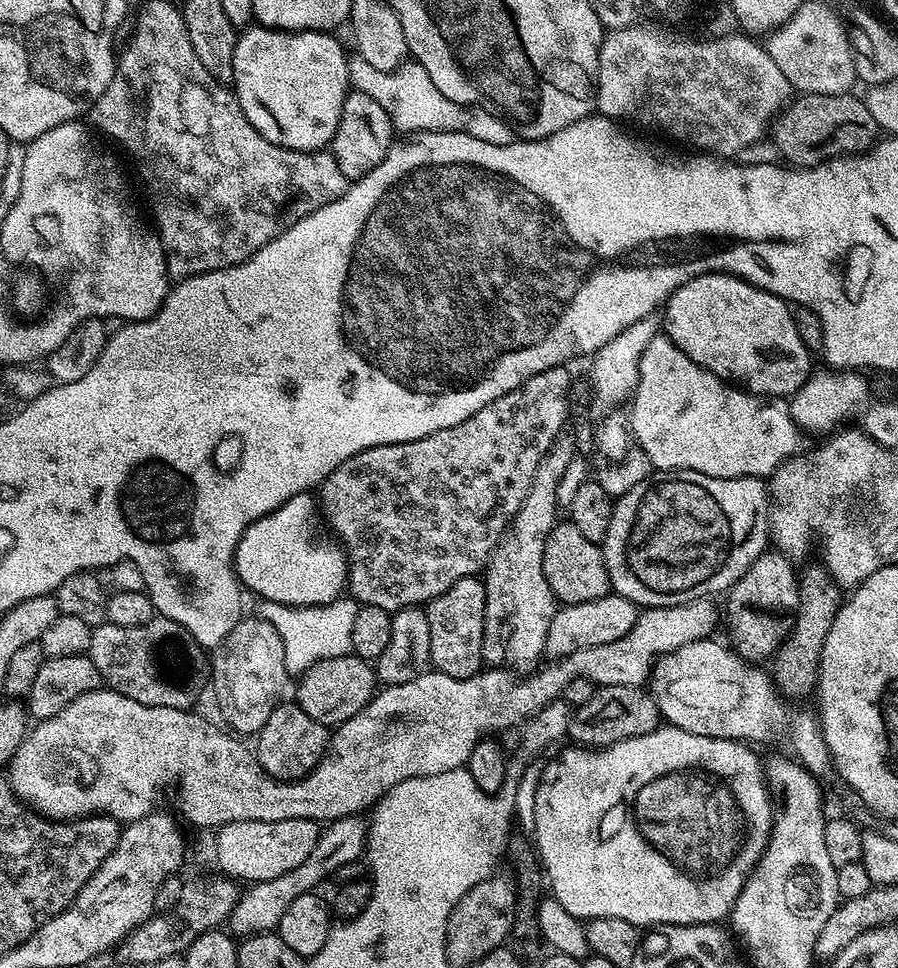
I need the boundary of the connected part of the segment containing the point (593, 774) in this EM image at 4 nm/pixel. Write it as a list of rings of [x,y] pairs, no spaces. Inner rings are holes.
[[[661,726],[655,728],[650,734],[642,734],[641,736],[635,736],[634,738],[626,738],[622,742],[614,742],[608,748],[585,748],[583,746],[568,746],[561,756],[556,756],[547,761],[544,766],[544,773],[541,776],[541,781],[538,782],[538,792],[534,803],[534,824],[532,832],[534,833],[534,851],[538,857],[539,863],[542,865],[543,875],[546,877],[546,884],[552,887],[550,890],[550,896],[556,899],[570,912],[570,914],[577,917],[577,919],[587,922],[594,918],[622,918],[622,922],[630,922],[637,926],[659,926],[661,924],[714,924],[724,919],[731,913],[734,902],[738,898],[738,894],[743,890],[744,884],[748,880],[748,876],[756,868],[757,862],[762,858],[764,848],[768,845],[768,836],[772,832],[772,818],[774,815],[774,800],[770,795],[770,789],[766,783],[766,777],[764,775],[764,764],[762,760],[756,757],[755,747],[749,746],[747,743],[739,740],[727,740],[726,738],[710,738],[709,736],[699,736],[698,734],[690,734],[686,730],[681,728],[674,728],[671,726]],[[661,772],[672,772],[668,776],[668,790],[662,790],[662,794],[658,794],[658,800],[656,800],[656,814],[652,814],[652,826],[656,826],[654,830],[640,830],[640,810],[636,810],[638,806],[638,794],[642,792],[642,788],[646,786],[648,780],[651,780],[653,776],[659,776]]]

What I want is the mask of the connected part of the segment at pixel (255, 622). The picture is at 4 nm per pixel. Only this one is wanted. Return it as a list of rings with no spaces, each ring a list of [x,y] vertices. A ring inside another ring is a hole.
[[[242,618],[210,656],[210,692],[220,703],[223,723],[233,733],[255,734],[266,726],[266,718],[281,703],[284,687],[290,684],[282,638],[268,620]]]

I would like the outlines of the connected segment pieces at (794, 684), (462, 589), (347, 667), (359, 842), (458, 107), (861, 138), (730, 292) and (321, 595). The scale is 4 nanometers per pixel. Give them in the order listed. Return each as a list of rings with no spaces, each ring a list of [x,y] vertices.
[[[823,566],[812,568],[805,576],[803,573],[799,581],[800,605],[792,622],[792,630],[774,657],[776,663],[774,683],[788,698],[804,696],[811,688],[813,691],[817,687],[820,675],[820,651],[826,642],[826,634],[830,634],[830,626],[834,626],[834,618],[842,603],[842,589],[829,576],[827,568]]]
[[[479,575],[467,576],[446,594],[434,598],[432,603],[427,605],[426,611],[428,621],[430,622],[430,658],[431,667],[442,674],[450,674],[450,678],[470,678],[481,671],[484,664],[484,655],[482,654],[482,634],[484,633],[484,611],[486,610],[486,590],[484,589],[483,579]]]
[[[353,654],[314,662],[314,666],[310,666],[306,671],[299,673],[297,680],[300,681],[296,684],[295,703],[300,704],[302,710],[306,710],[306,714],[310,714],[310,718],[314,718],[314,722],[325,726],[345,724],[347,720],[354,718],[354,714],[361,712],[378,691],[378,677],[375,667],[369,661]]]
[[[363,815],[331,821],[321,831],[314,850],[310,850],[310,858],[305,858],[301,864],[294,866],[294,870],[278,878],[255,881],[241,891],[239,900],[232,907],[232,915],[226,921],[227,927],[240,938],[250,937],[256,933],[271,933],[279,929],[282,914],[286,914],[286,909],[290,907],[290,902],[294,902],[294,898],[313,891],[319,880],[326,879],[331,872],[336,872],[339,868],[354,863],[360,855],[365,855],[369,827],[369,821]]]
[[[356,54],[348,61],[348,78],[351,87],[362,94],[370,94],[390,118],[393,129],[404,134],[414,132],[461,132],[470,134],[470,138],[479,138],[490,142],[490,146],[506,146],[513,143],[514,133],[506,121],[499,120],[494,114],[466,104],[450,102],[438,86],[430,79],[430,74],[420,64],[405,62],[392,72],[374,70],[370,62]]]
[[[809,92],[807,94],[800,94],[795,97],[789,103],[788,107],[776,117],[771,129],[770,129],[770,140],[776,143],[776,148],[785,156],[787,163],[789,165],[798,168],[813,168],[819,164],[824,163],[825,160],[833,160],[835,156],[854,156],[858,152],[866,152],[873,144],[876,143],[878,139],[878,129],[876,123],[874,122],[873,116],[870,115],[870,110],[864,104],[863,99],[859,95],[853,94],[852,92],[843,92],[842,94],[814,94]]]
[[[707,272],[704,276],[686,282],[686,286],[674,290],[674,294],[668,297],[662,305],[662,332],[670,342],[674,342],[674,346],[678,346],[678,350],[685,352],[694,362],[698,362],[698,366],[710,370],[710,374],[728,381],[729,384],[743,388],[745,392],[752,392],[755,396],[791,398],[808,380],[814,368],[814,365],[812,366],[813,357],[806,350],[806,346],[802,346],[802,338],[798,338],[798,330],[794,326],[789,301],[778,298],[774,294],[770,294],[766,290],[740,279],[739,276],[728,276],[724,272]]]
[[[299,492],[297,496],[290,498],[282,506],[275,508],[270,514],[258,518],[244,531],[242,538],[236,543],[236,551],[234,553],[234,571],[237,581],[241,585],[245,584],[253,592],[253,597],[261,600],[269,600],[270,602],[278,602],[279,604],[289,604],[295,608],[304,608],[305,606],[314,606],[315,604],[329,604],[330,602],[341,599],[348,582],[348,558],[343,547],[331,535],[326,534],[326,532],[324,536],[323,531],[325,532],[325,529],[322,527],[322,520],[318,515],[317,497],[307,492]]]

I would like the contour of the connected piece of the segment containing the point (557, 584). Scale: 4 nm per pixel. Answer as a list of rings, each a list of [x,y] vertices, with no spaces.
[[[569,520],[559,521],[550,530],[542,554],[542,570],[550,590],[561,605],[594,602],[612,592],[601,545],[590,542],[590,538],[584,537]]]

